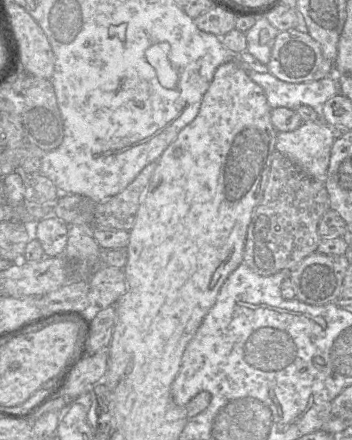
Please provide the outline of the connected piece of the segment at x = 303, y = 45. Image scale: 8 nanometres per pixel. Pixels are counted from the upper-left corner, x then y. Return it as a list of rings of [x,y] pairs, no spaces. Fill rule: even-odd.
[[[303,28],[280,31],[267,64],[269,73],[292,83],[320,80],[331,74],[333,66]]]

